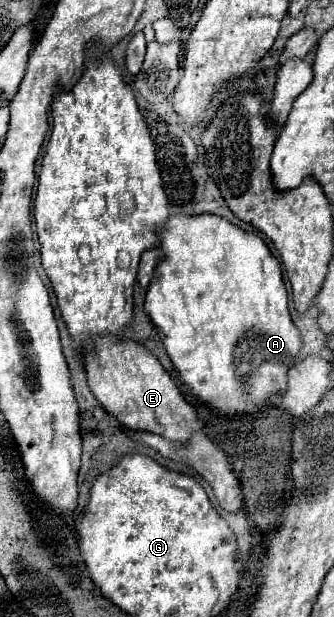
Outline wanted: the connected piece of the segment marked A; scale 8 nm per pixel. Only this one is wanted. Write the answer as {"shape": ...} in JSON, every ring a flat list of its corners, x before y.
{"shape":[[176,213,172,215,166,225,160,229,158,233,160,239,160,249,166,253,166,259,160,261,158,265,158,271,154,273,154,279,148,287,148,293,146,293,146,303,144,303,144,309,146,313,150,315,154,327,158,329,158,335,160,335,160,341,164,343,164,349,174,365,174,369,178,371,180,375,180,381,182,385,198,399,202,401,206,407,212,407,216,415,220,417,248,417,252,413,256,413,258,409,262,409,264,405,270,405,270,397,278,395,278,393,284,393,286,391,286,373,290,369,290,365,296,361,296,355,300,353,302,349,302,337,300,337,300,331,296,329,296,325,292,323,290,319,290,311,288,311,288,293,286,293,286,287,284,287,284,281,280,285,280,263,278,259,270,253,270,249,266,247,266,243,254,235,254,233,246,233,242,231,240,227,232,225,228,219,222,219,222,217,216,217,216,215,184,215,184,213]]}

